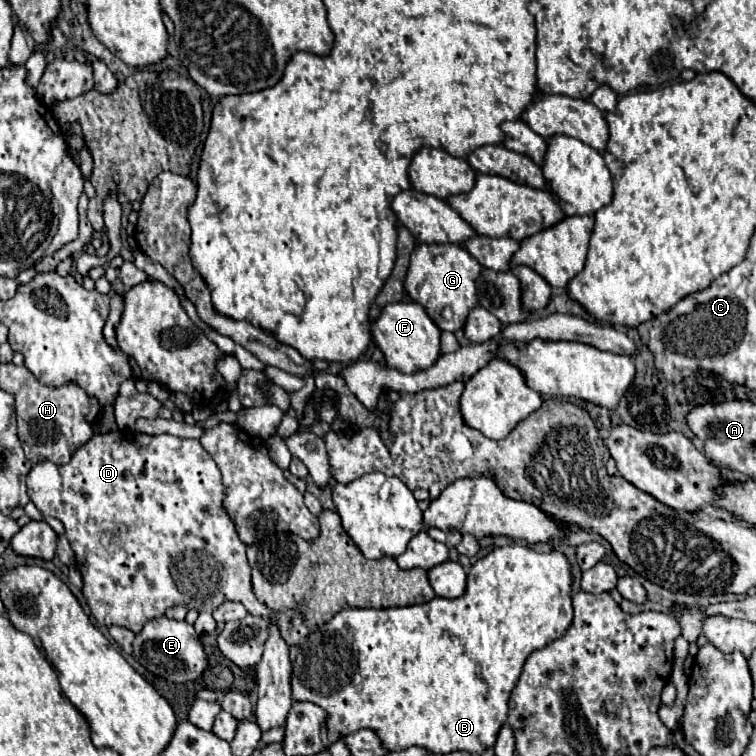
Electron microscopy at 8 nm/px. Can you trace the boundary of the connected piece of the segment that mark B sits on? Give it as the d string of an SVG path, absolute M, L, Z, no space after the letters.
M522 543L498 547L472 565L472 569L468 573L466 593L458 599L434 597L422 605L394 607L394 609L344 609L332 621L318 627L316 633L312 633L312 637L308 637L308 641L304 641L302 649L298 649L298 655L294 661L294 671L292 671L292 697L296 701L310 701L310 703L320 705L328 713L328 731L330 733L350 735L350 733L356 733L358 729L368 727L378 733L378 737L384 741L384 747L388 751L404 751L412 745L418 745L418 747L430 749L436 755L444 755L444 753L452 753L452 751L466 751L466 753L480 755L488 747L494 747L496 737L508 719L508 699L510 699L512 689L516 687L516 681L522 673L526 657L532 651L546 647L556 637L564 635L566 629L570 627L572 613L574 613L570 589L572 589L572 567L564 553L560 553L560 551L538 553Z

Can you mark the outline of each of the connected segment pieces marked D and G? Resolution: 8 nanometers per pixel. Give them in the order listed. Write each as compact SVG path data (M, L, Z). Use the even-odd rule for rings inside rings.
M116 431L116 433L106 433L106 435L94 435L88 445L80 447L68 465L52 465L50 461L36 463L32 471L26 477L28 485L28 497L30 501L38 507L42 515L56 517L64 525L64 535L68 537L72 551L76 555L76 567L82 573L84 587L82 595L94 615L94 619L100 625L120 625L130 629L132 633L138 633L142 625L150 619L162 617L166 609L174 605L184 605L188 609L198 609L198 611L208 611L212 613L216 607L220 607L224 601L240 601L248 613L252 615L264 615L270 617L272 611L262 605L254 593L252 593L252 583L250 583L250 565L246 559L246 545L238 537L236 525L230 519L226 507L224 507L224 485L222 485L222 475L214 463L214 459L202 449L198 439L180 439L172 435L146 435L146 433L136 433L136 431Z
M416 245L410 267L406 275L406 291L412 297L412 301L418 301L428 309L428 315L436 321L436 325L442 331L460 331L466 325L468 313L478 305L476 295L476 281L482 273L482 265L462 247L462 245ZM416 269L426 269L422 283L416 289ZM444 307L452 307L454 317L448 321L442 315Z

